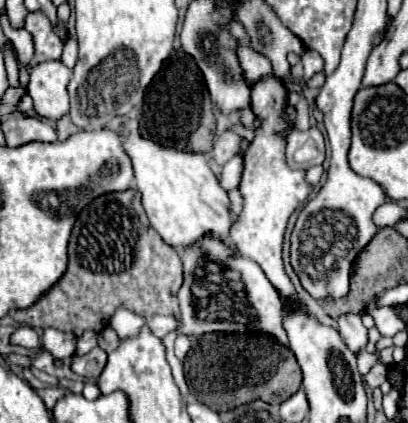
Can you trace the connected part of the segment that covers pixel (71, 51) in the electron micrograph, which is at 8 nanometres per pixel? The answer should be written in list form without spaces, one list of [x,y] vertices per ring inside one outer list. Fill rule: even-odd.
[[[56,29],[56,33],[62,37],[62,41],[64,41],[64,53],[62,53],[62,63],[68,67],[68,69],[72,69],[74,65],[76,65],[76,61],[78,61],[78,43],[72,39],[72,37],[66,37],[60,29]]]

